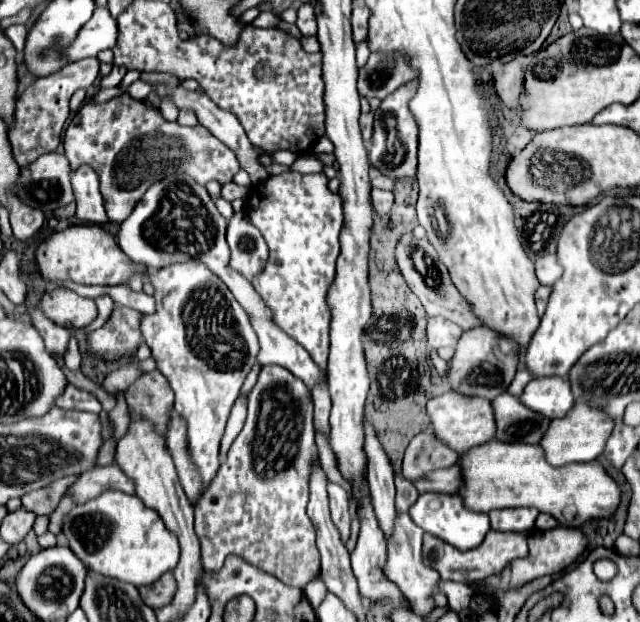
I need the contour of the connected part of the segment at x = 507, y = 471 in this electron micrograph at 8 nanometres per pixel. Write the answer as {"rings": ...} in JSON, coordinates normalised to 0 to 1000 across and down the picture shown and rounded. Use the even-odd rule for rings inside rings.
{"rings":[[[773,707],[761,711],[761,717],[742,717],[742,723],[733,723],[720,733],[717,746],[727,768],[717,794],[736,820],[748,823],[827,814],[861,826],[877,846],[905,849],[914,839],[955,833],[970,810],[970,785],[939,743],[867,752],[855,743],[842,714],[792,714]]]}

